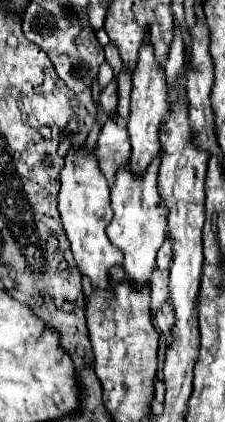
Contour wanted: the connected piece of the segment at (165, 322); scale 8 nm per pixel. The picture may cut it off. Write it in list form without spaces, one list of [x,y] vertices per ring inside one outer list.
[[[164,303],[164,307],[162,307],[162,309],[158,311],[158,315],[156,315],[158,327],[160,327],[160,331],[162,331],[164,335],[170,335],[170,333],[172,333],[174,319],[176,319],[176,315],[174,315],[172,305],[170,305],[170,303]]]

